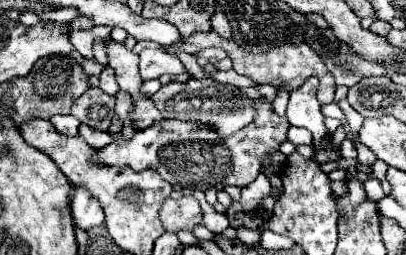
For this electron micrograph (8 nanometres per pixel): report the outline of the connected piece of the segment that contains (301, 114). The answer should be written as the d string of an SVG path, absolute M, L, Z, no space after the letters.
M310 76L298 90L290 92L286 116L292 126L302 126L310 130L314 136L314 146L322 148L328 130L324 126L324 114L320 112L320 104L316 100L316 90L318 90L318 78Z

